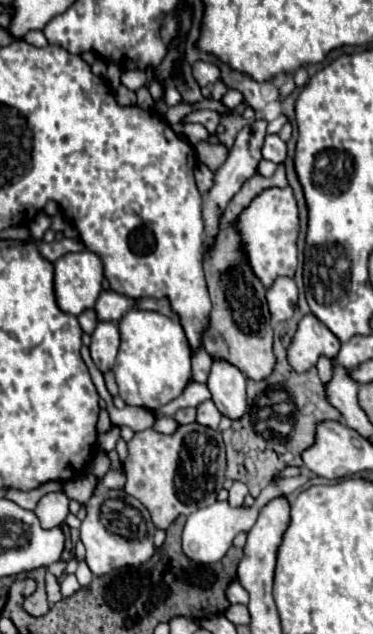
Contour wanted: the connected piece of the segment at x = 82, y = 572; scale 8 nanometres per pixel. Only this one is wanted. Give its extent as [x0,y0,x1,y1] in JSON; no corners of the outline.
[76,559,94,585]

